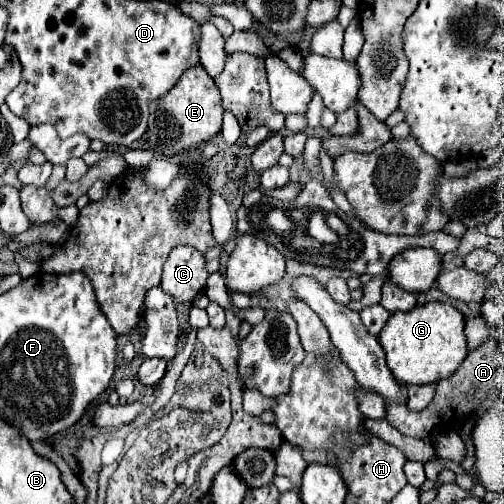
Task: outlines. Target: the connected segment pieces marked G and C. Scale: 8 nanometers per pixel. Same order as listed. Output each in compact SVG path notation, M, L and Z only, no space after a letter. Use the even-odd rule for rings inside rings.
M431 301L411 311L393 313L379 333L379 343L387 355L387 367L401 385L435 383L451 375L467 357L467 341L463 333L463 315L449 303Z
M179 245L163 263L161 289L167 291L175 303L193 301L205 289L207 277L205 255L195 247Z

